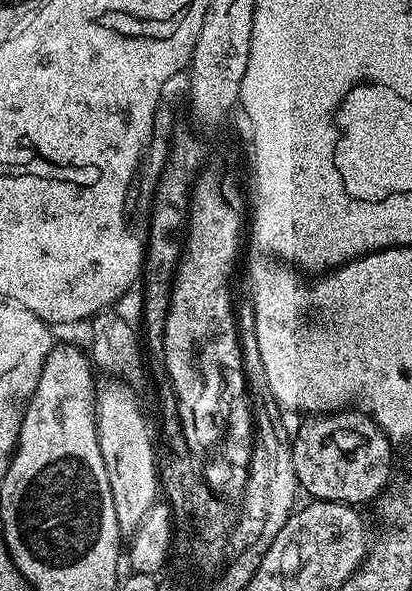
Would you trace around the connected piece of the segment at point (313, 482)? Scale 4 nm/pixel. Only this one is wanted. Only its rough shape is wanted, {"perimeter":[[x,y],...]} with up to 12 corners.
{"perimeter":[[359,411],[294,430],[308,498],[363,507],[388,488],[393,446]]}

